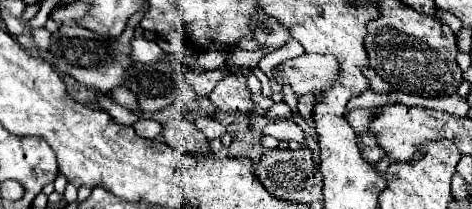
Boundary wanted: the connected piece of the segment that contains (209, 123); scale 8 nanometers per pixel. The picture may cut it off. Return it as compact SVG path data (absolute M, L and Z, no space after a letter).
M204 117L204 119L198 119L196 121L196 125L198 125L198 129L206 135L206 139L216 139L216 137L222 137L224 135L224 127L216 121L216 119L212 119L212 117Z

